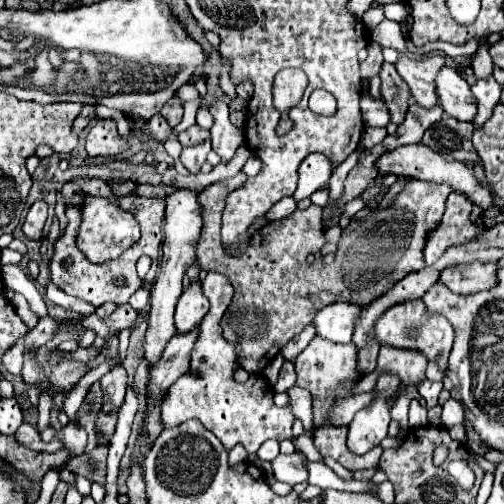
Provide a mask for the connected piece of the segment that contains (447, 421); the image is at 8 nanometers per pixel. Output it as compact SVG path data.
M450 398L444 406L442 406L442 424L444 426L452 426L452 424L460 424L464 420L464 410L462 406Z

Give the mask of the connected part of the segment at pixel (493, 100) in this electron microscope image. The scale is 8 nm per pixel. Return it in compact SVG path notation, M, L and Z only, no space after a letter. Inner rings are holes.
M490 76L490 78L478 80L472 86L472 92L474 92L476 100L478 100L478 114L476 114L474 122L480 126L480 124L484 124L484 120L488 120L492 116L492 108L500 102L502 86Z

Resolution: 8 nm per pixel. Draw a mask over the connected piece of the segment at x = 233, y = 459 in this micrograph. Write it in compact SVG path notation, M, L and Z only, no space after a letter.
M234 446L230 452L228 452L228 464L230 466L236 466L236 464L242 464L248 460L248 454L244 452L242 446Z

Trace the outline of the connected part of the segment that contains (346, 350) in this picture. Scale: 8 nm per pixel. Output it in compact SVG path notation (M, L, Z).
M312 338L312 342L306 346L306 350L298 356L294 368L296 368L296 386L306 388L314 396L314 428L324 426L324 418L328 416L328 410L332 404L340 398L348 398L352 386L358 382L356 376L356 346L350 344L334 344L330 340Z

